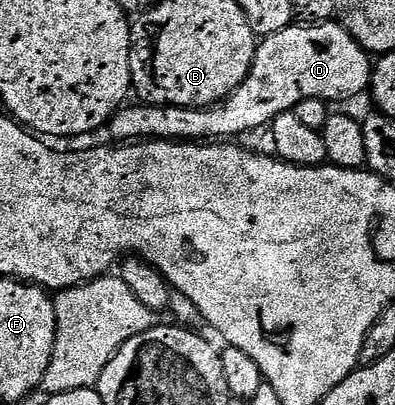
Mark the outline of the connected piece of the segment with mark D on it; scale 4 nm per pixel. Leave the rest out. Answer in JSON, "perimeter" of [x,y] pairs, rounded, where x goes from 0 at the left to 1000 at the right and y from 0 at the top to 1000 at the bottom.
{"perimeter":[[[858,57],[770,59],[770,72],[739,67],[709,81],[668,89],[646,123],[646,153],[635,180],[603,220],[570,249],[522,269],[481,269],[456,259],[387,259],[380,254],[314,264],[284,286],[276,301],[284,351],[349,353],[357,348],[481,348],[524,353],[537,343],[605,343],[633,319],[684,311],[714,279],[734,279],[770,254],[830,254],[828,249],[878,249],[906,230],[927,232],[939,215],[944,151],[929,123],[916,121],[894,96],[881,72]]]}

